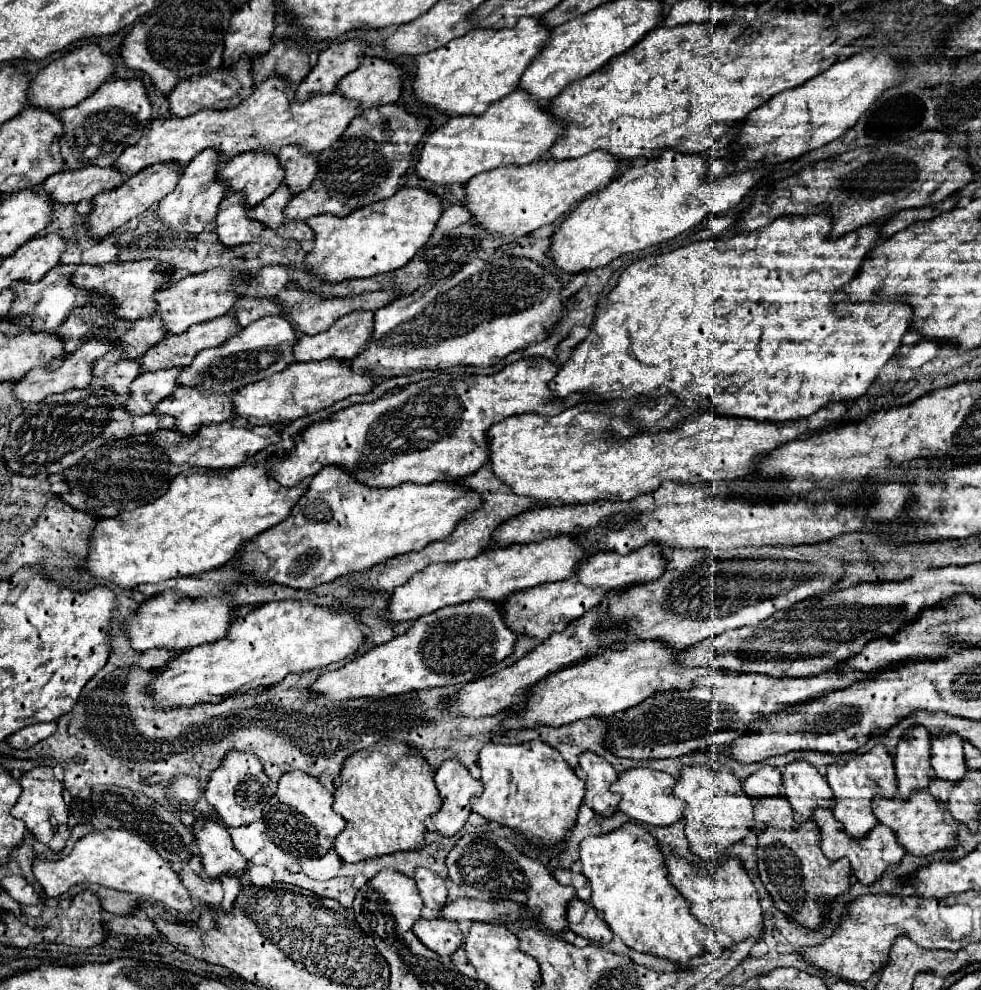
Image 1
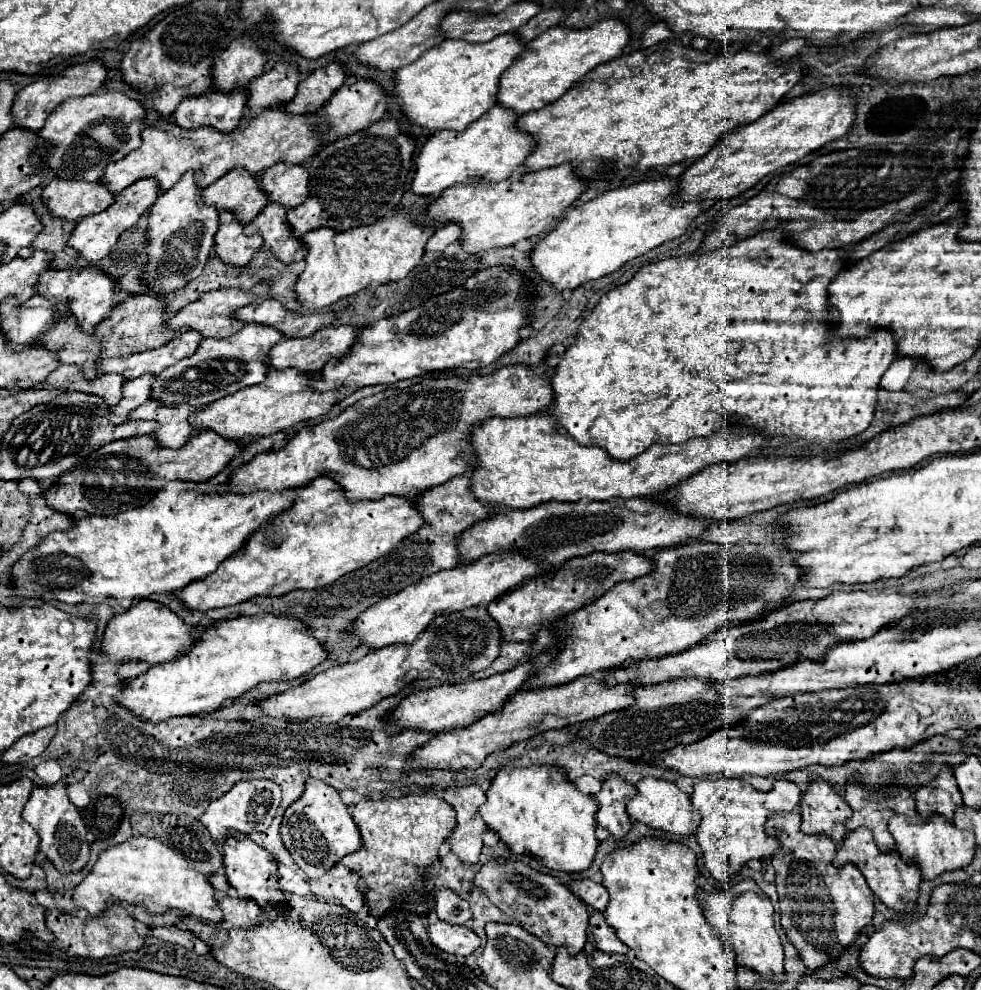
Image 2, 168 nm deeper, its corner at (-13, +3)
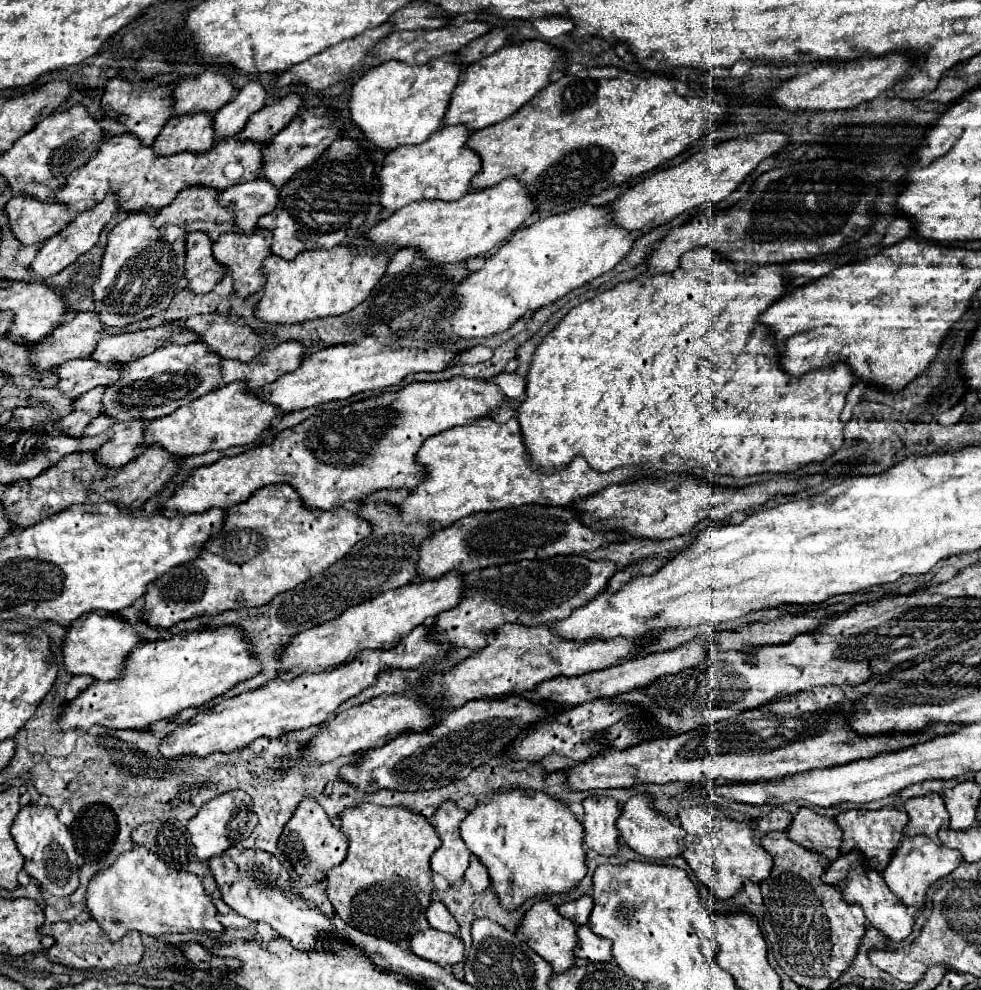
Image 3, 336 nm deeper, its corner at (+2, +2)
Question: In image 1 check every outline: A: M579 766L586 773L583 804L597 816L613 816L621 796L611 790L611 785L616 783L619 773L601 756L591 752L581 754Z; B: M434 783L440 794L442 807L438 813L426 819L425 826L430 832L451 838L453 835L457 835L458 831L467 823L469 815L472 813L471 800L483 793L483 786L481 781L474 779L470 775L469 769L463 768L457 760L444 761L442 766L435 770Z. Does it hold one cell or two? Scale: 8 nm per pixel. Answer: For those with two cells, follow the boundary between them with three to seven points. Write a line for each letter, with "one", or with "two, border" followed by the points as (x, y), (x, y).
A: one
B: one

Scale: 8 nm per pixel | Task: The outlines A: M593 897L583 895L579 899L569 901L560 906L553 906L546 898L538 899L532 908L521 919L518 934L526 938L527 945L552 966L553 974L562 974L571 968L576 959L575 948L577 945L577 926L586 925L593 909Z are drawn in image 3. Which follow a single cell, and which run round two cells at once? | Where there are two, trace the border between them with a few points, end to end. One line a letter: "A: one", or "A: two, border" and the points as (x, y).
A: two, border (556, 907), (558, 912), (571, 920), (576, 926)

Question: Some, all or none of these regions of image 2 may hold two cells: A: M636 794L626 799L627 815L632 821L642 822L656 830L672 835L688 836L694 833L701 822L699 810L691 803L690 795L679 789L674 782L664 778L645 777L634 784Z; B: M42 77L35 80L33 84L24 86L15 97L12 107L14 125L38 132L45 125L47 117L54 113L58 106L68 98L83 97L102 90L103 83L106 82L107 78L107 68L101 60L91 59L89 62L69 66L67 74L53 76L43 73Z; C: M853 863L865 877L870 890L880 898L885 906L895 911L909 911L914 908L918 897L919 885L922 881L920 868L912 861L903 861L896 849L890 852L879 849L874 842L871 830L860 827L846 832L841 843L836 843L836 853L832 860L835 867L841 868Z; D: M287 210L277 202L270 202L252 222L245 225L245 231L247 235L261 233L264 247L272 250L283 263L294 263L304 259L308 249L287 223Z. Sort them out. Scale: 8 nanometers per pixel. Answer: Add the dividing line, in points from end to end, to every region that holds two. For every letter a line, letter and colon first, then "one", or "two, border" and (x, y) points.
A: one
B: one
C: one
D: one

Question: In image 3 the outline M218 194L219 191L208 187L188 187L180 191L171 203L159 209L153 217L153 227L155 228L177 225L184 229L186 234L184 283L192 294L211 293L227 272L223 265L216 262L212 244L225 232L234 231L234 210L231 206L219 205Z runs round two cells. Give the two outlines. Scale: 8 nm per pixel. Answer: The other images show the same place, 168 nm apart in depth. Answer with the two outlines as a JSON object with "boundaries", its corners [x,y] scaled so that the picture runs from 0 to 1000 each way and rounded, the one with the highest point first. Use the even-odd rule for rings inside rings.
{"boundaries":[[[[192,189],[179,197],[169,209],[162,211],[156,219],[156,229],[165,230],[168,227],[180,227],[188,231],[189,236],[206,233],[216,244],[220,244],[229,234],[238,234],[239,212],[235,208],[227,209],[222,206],[223,193],[212,189]]],[[[206,233],[190,236],[188,286],[196,297],[215,296],[231,275],[220,265],[216,246]]]]}

